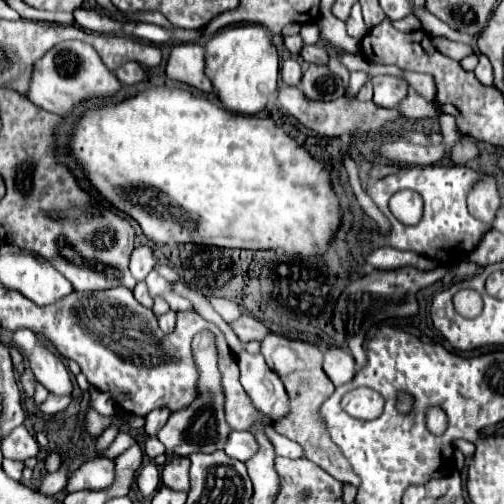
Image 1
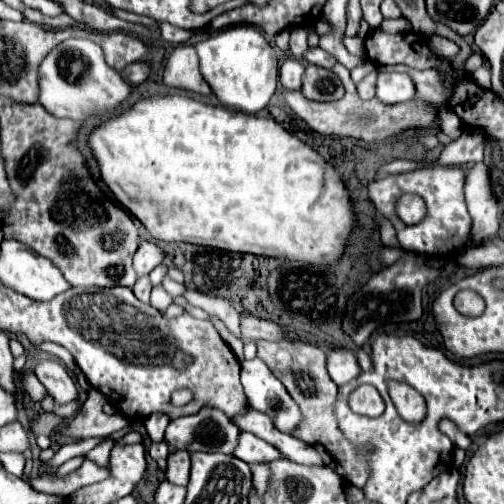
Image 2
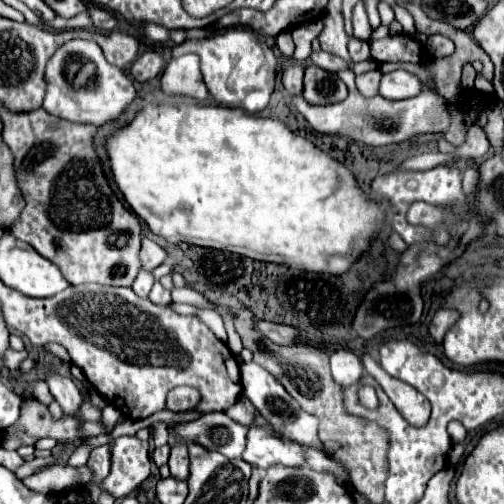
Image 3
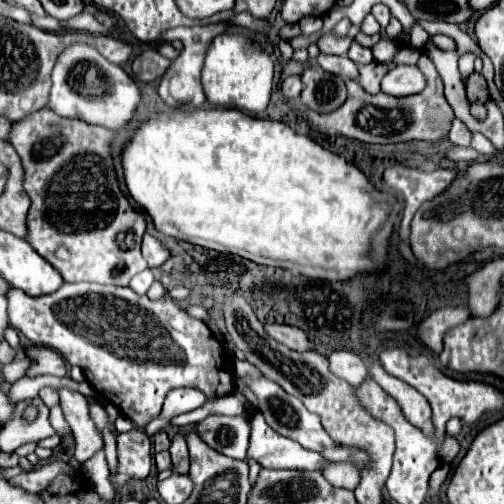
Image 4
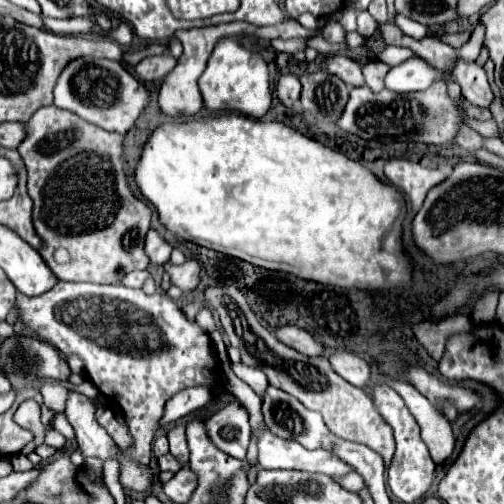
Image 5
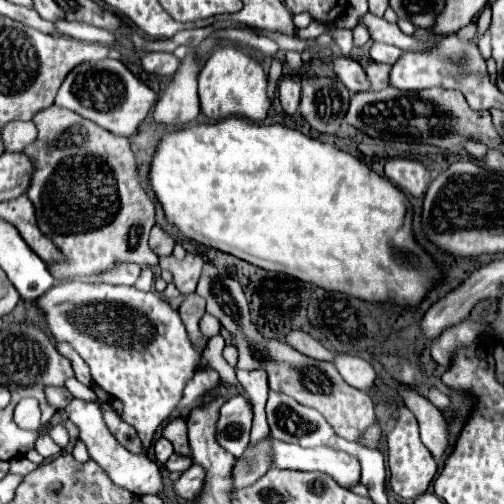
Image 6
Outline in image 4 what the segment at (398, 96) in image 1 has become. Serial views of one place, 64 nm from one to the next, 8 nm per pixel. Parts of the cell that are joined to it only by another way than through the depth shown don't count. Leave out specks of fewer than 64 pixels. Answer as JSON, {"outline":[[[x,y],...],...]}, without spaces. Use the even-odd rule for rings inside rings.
{"outline":[[[394,66],[382,80],[382,90],[392,96],[410,96],[422,92],[426,76],[418,66]]]}

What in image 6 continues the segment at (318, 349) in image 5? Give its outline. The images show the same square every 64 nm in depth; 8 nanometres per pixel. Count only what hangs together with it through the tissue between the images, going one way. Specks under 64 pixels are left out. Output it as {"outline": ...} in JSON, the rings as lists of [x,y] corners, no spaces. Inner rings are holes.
{"outline":[[[290,332],[288,334],[288,344],[296,350],[300,350],[304,356],[316,358],[316,360],[326,360],[326,362],[334,362],[334,354],[330,350],[326,350],[318,340],[314,340],[310,334],[306,332]]]}

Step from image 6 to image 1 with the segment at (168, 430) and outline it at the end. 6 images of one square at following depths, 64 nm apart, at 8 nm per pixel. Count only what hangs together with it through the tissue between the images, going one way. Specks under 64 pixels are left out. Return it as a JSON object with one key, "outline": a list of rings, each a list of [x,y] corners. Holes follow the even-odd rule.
{"outline":[[[186,456],[168,458],[168,462],[164,464],[164,470],[162,470],[162,484],[172,490],[188,492],[190,490],[188,468],[190,468],[190,460]]]}

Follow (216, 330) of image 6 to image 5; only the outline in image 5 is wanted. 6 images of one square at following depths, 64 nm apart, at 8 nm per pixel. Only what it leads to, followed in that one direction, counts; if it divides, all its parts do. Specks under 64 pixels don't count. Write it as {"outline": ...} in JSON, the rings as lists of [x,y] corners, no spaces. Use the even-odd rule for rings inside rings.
{"outline":[[[204,308],[198,316],[196,316],[196,322],[200,324],[200,326],[204,326],[204,330],[206,332],[212,332],[212,330],[216,330],[216,322],[214,322],[214,316],[212,316],[212,312],[208,310],[208,308]]]}

